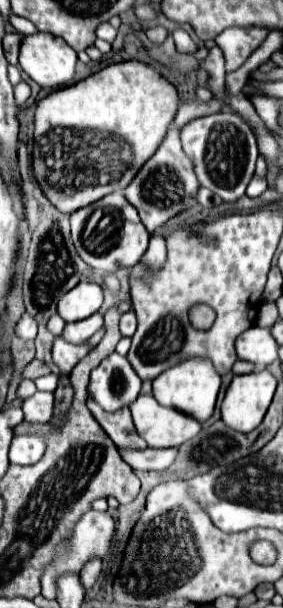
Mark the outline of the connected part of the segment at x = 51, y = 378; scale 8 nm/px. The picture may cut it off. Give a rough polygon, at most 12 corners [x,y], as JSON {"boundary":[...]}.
{"boundary":[[54,373],[36,381],[38,391],[54,391],[58,375]]}

